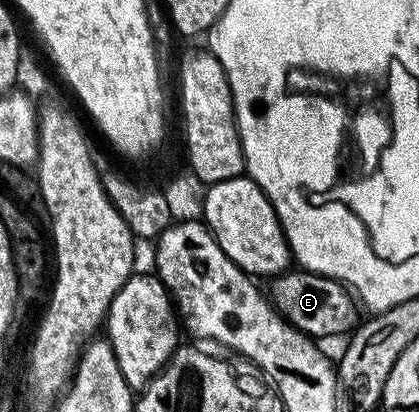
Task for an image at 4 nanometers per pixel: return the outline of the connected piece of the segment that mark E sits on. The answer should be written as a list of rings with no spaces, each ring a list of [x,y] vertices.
[[[290,268],[283,274],[276,275],[272,279],[273,282],[267,286],[267,297],[272,302],[274,308],[281,314],[283,318],[292,324],[297,330],[302,330],[314,340],[322,340],[321,338],[333,338],[336,334],[348,335],[357,329],[359,325],[359,317],[357,318],[357,310],[359,311],[359,303],[351,293],[349,287],[342,282],[337,282],[333,278],[328,278],[322,274],[311,274],[300,268]]]

